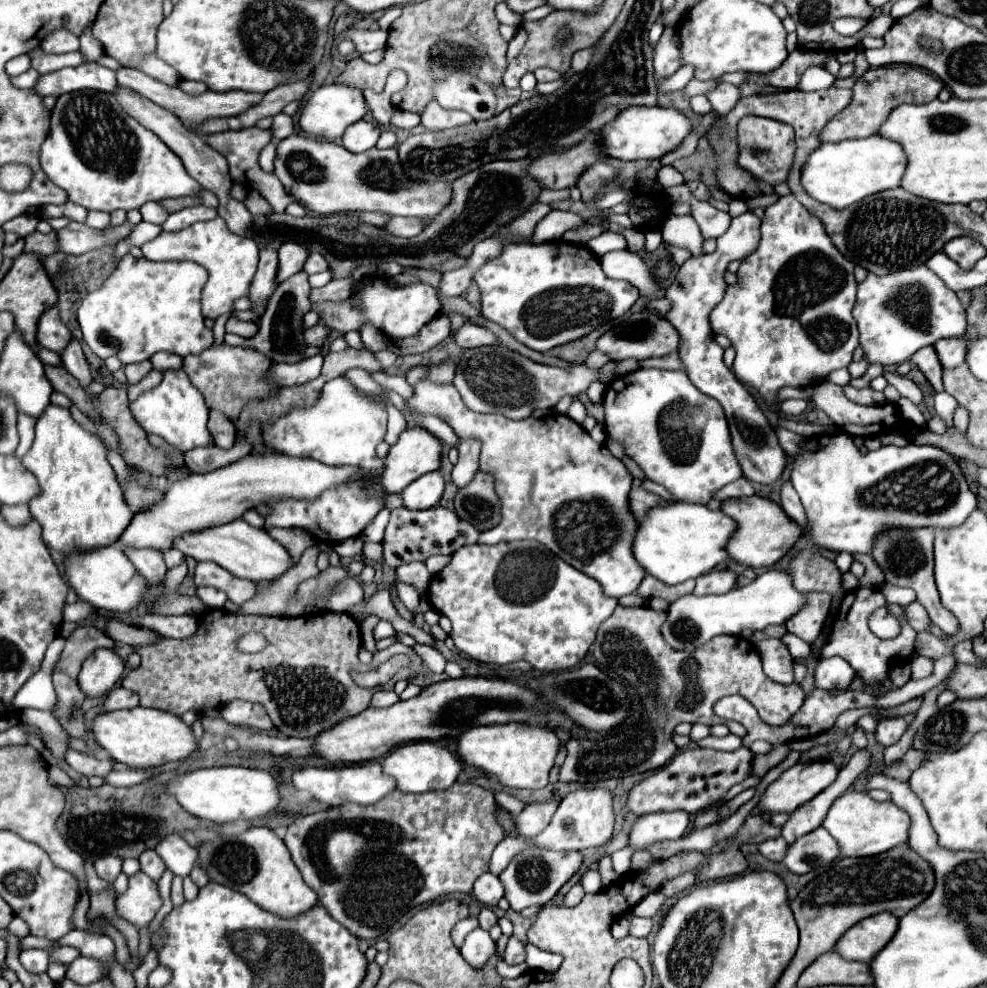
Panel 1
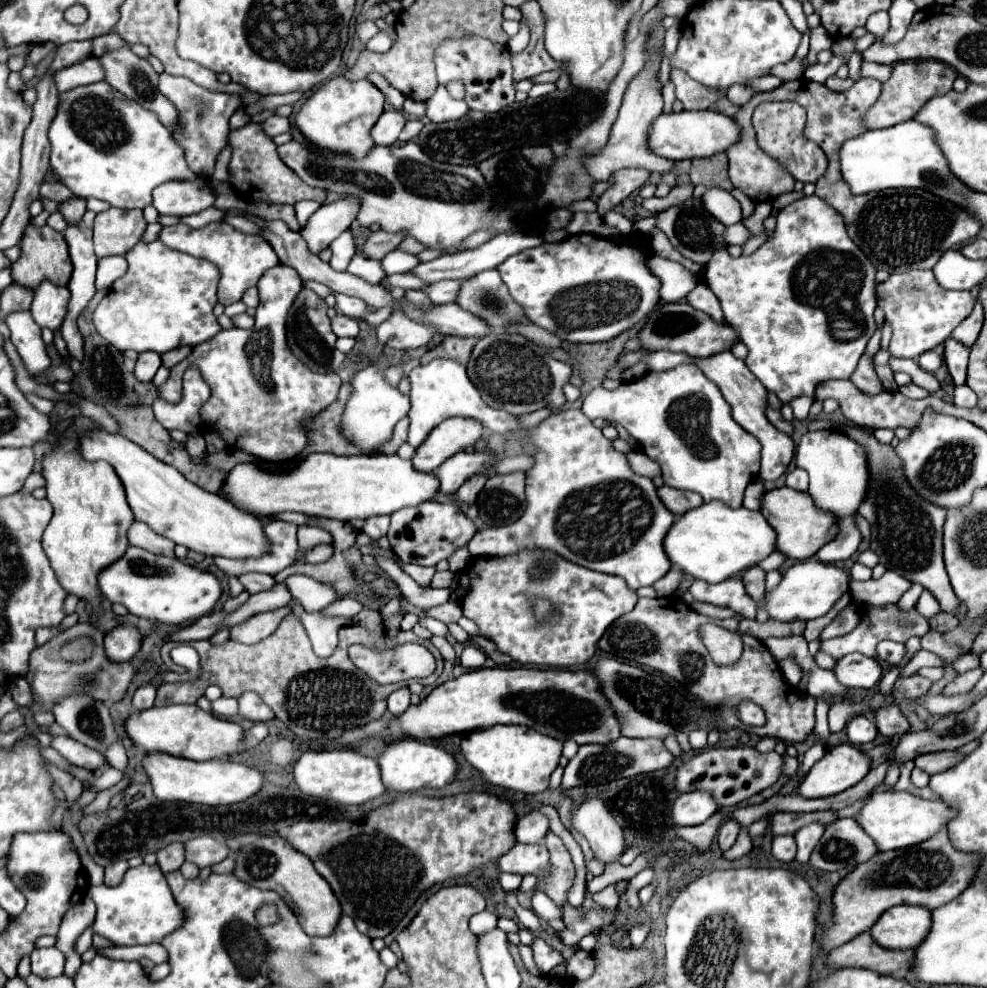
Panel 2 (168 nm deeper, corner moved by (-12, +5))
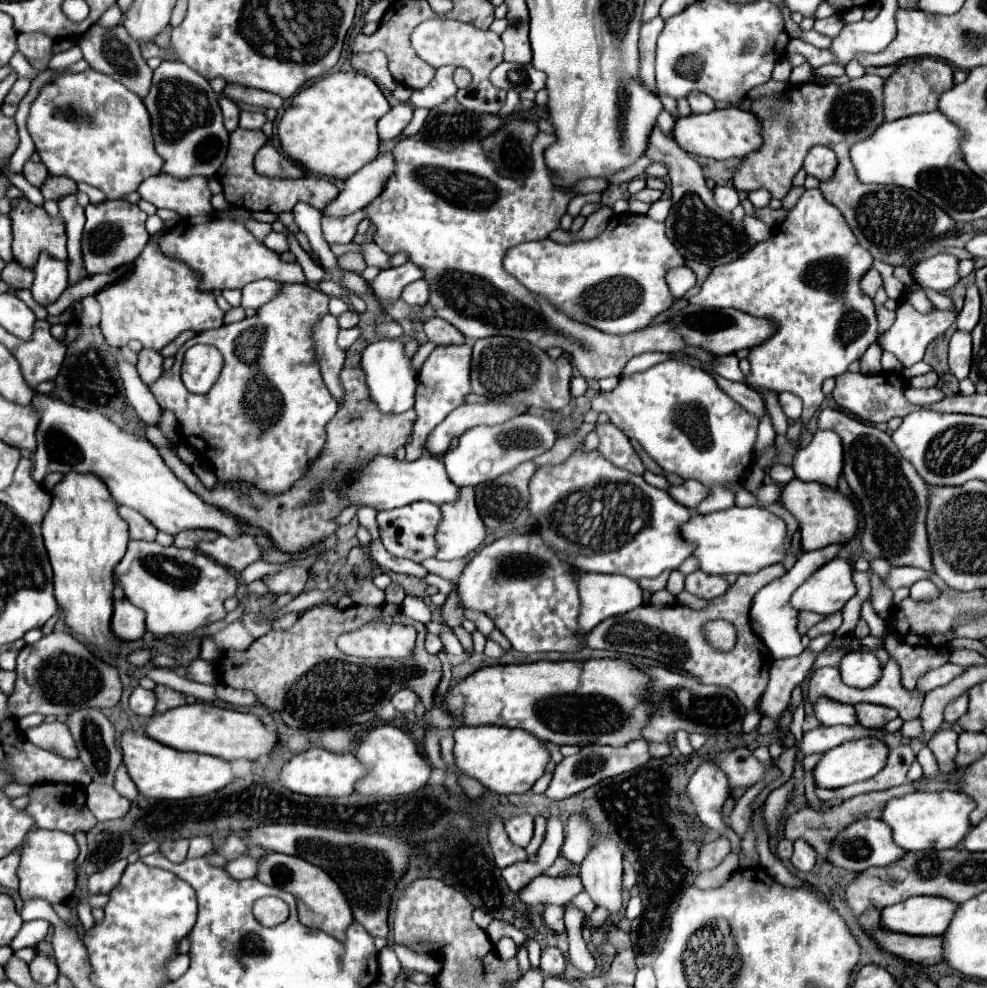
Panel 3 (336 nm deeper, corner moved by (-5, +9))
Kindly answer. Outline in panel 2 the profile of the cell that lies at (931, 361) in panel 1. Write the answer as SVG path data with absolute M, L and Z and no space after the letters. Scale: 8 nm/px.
M954 339L944 341L944 361L954 379L954 385L964 385L966 381L966 365L968 365L970 349Z

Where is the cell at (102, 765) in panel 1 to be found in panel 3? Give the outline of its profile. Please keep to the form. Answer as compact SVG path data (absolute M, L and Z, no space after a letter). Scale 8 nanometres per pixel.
M59 721L41 723L37 727L27 729L25 735L37 747L43 747L43 749L53 751L53 753L57 753L61 757L67 757L67 759L77 757L77 747L75 747L73 737L69 733L69 727L65 723L59 723Z

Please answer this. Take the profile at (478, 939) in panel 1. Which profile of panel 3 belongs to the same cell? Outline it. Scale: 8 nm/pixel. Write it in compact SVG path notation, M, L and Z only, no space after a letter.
M505 937L505 939L501 939L501 941L495 943L495 951L497 951L497 957L499 959L507 961L507 959L513 959L517 955L517 945L515 945L513 939L507 939Z

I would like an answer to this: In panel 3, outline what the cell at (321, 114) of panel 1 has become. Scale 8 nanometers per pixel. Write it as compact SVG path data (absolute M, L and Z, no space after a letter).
M337 71L299 91L285 109L277 135L289 159L309 173L345 181L379 155L377 121L391 109L381 89L357 71Z

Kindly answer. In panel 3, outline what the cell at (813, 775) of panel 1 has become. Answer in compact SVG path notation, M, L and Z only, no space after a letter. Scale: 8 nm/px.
M875 737L841 743L841 745L829 749L827 753L823 753L823 759L813 769L817 787L839 789L839 787L845 787L845 785L851 785L851 783L859 783L859 781L871 779L873 775L877 775L885 767L887 755L889 755L889 747L881 739L875 739Z

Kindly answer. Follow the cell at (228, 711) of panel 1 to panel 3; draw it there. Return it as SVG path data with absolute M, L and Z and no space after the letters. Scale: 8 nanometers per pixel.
M217 685L217 697L227 701L227 703L233 703L233 705L239 705L239 707L251 707L257 703L257 697L251 693L251 691L241 691L241 689L233 689L233 687L227 687L227 685Z

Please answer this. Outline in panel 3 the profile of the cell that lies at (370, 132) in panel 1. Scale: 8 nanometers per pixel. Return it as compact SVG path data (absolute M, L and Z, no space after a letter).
M409 103L395 105L379 121L379 127L377 127L379 129L379 139L393 139L393 137L397 137L409 125L411 117L413 117L413 107Z

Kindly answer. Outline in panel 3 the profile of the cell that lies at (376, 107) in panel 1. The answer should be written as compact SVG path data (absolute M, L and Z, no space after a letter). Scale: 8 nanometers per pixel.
M373 51L373 53L367 55L367 59L351 59L351 65L353 65L353 69L357 69L363 75L367 75L377 85L387 87L389 91L393 91L395 85L397 85L395 79L391 77L391 73L389 73L387 59L385 59L383 51Z

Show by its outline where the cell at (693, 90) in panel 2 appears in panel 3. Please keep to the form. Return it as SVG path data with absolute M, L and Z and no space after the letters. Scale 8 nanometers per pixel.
M691 93L687 97L693 113L709 113L715 109L715 101L709 97L709 95L703 95L703 93Z

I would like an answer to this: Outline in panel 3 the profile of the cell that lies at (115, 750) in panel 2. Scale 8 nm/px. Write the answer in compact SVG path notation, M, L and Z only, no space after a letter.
M121 765L119 767L119 771L117 771L117 777L115 777L115 789L123 795L123 797L127 797L129 801L133 801L137 795L139 795L139 791L137 791L137 787L135 787L135 783L129 779L129 775L127 775L127 769Z

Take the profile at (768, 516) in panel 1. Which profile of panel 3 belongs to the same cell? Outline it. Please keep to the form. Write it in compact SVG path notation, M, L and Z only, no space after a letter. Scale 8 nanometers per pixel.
M793 479L789 485L783 487L781 503L795 515L801 529L801 545L805 551L821 549L833 543L845 545L857 535L857 507L851 501L851 497L843 495L839 489L825 487L823 483L805 483Z

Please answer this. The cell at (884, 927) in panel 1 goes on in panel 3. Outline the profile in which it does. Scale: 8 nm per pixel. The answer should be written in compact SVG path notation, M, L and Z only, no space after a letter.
M909 897L909 901L885 907L881 925L909 935L941 935L957 911L957 903L939 897Z

